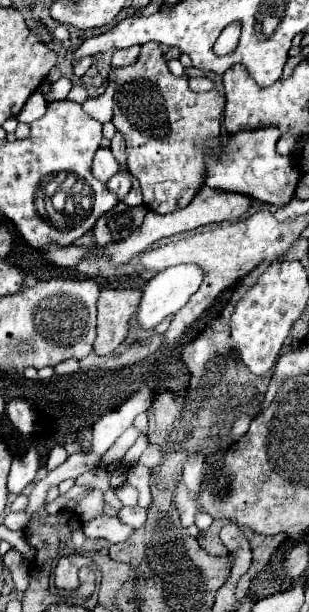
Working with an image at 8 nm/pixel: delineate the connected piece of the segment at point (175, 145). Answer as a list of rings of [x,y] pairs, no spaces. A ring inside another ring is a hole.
[[[144,43],[138,61],[130,67],[110,69],[108,79],[116,81],[112,123],[126,139],[126,167],[142,187],[144,205],[156,213],[170,213],[186,207],[196,191],[204,185],[208,155],[212,159],[214,151],[220,151],[218,143],[222,139],[220,115],[224,109],[224,95],[220,95],[216,89],[206,93],[190,91],[188,75],[176,77],[170,73],[158,43]]]

